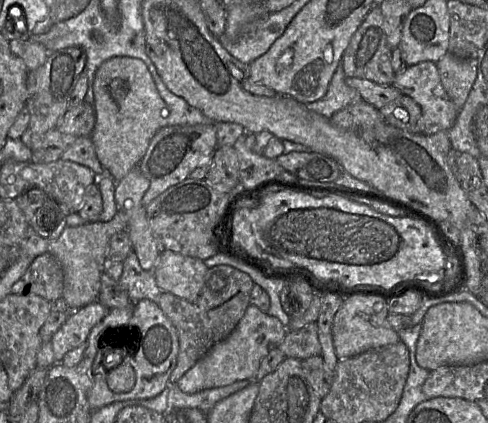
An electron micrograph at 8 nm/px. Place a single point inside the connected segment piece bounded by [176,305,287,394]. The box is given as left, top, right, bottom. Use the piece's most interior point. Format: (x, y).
(237, 357)

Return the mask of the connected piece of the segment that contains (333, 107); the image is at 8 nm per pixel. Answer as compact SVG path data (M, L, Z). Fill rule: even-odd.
M340 62L325 96L315 102L307 103L307 108L330 119L339 110L363 100L354 88L346 84L345 79L346 75Z

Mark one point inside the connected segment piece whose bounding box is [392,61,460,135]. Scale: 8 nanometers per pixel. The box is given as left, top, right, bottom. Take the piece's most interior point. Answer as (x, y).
(421, 82)

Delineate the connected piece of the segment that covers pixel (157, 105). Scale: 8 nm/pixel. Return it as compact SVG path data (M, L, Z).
M119 56L103 62L96 71L93 90L95 125L90 138L94 144L97 158L106 173L115 182L118 182L138 165L152 137L158 130L166 126L168 108L156 88L148 67L138 58Z

